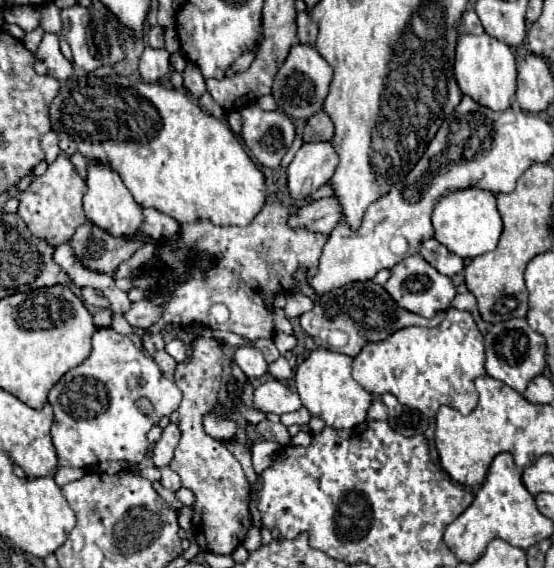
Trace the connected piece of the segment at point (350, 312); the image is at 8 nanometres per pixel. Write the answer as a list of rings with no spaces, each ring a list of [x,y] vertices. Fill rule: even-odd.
[[[356,281],[344,287],[338,287],[334,291],[330,291],[328,295],[324,295],[320,299],[318,305],[314,305],[312,311],[300,315],[300,325],[302,329],[312,335],[316,341],[320,341],[320,331],[322,329],[342,329],[348,333],[348,343],[338,349],[338,353],[356,357],[358,351],[364,347],[364,343],[368,341],[378,341],[378,339],[386,339],[388,335],[392,335],[394,331],[408,327],[408,325],[422,325],[422,327],[436,327],[444,321],[444,311],[438,313],[434,319],[424,319],[420,315],[414,315],[406,309],[400,309],[390,295],[384,291],[382,285],[376,285],[372,281]]]

